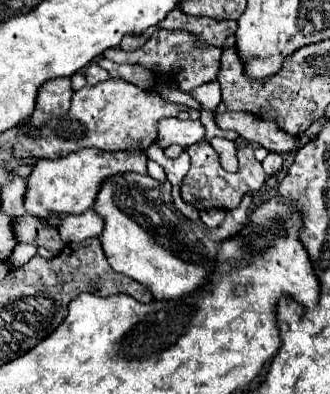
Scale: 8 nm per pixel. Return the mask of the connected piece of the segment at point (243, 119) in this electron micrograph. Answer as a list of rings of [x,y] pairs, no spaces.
[[[225,112],[225,114],[215,114],[217,126],[223,130],[233,130],[241,138],[257,142],[265,146],[271,152],[293,152],[299,148],[297,138],[285,134],[275,126],[275,122],[265,122],[255,118],[253,114],[239,114],[239,112]]]

